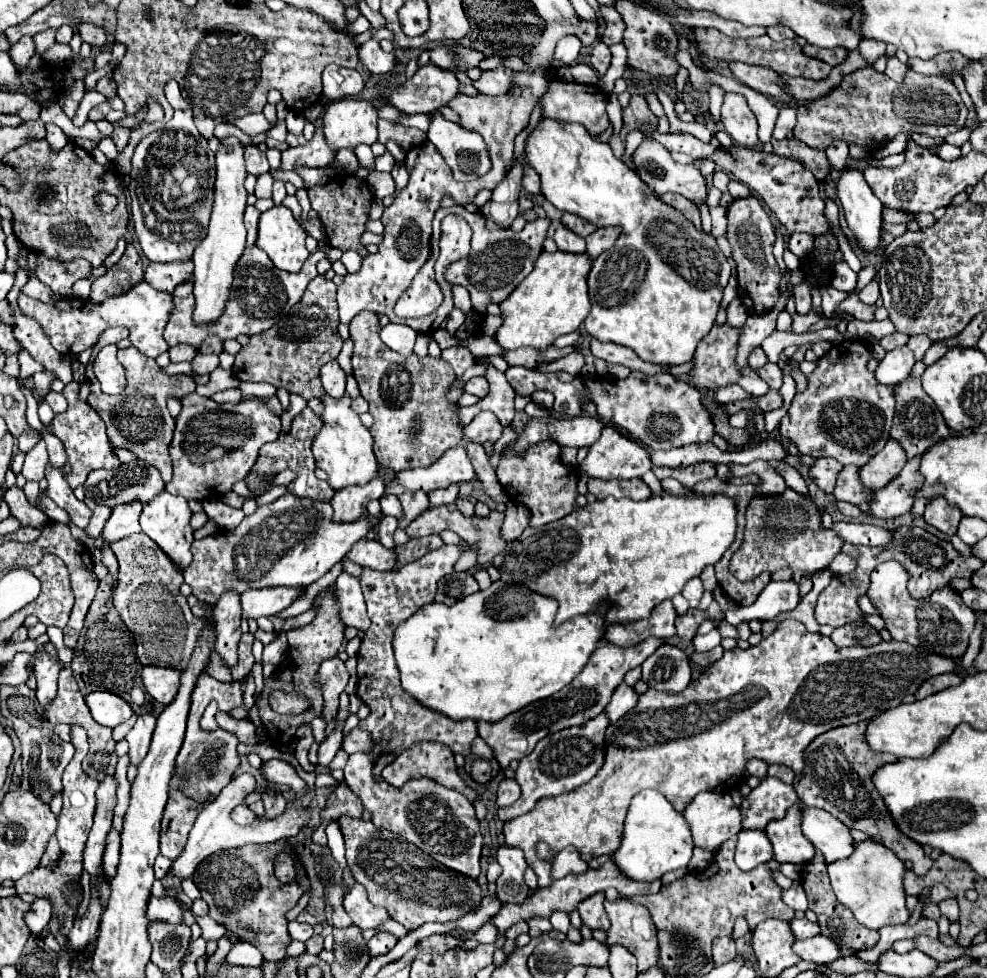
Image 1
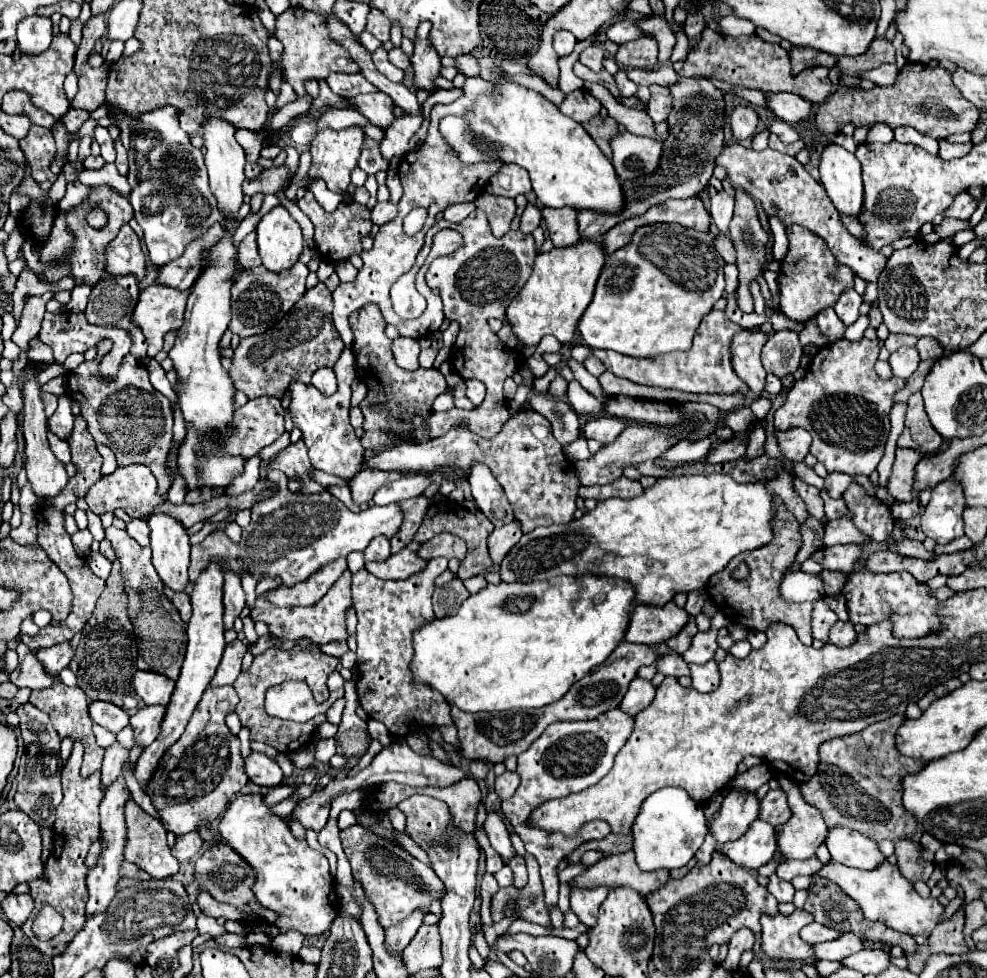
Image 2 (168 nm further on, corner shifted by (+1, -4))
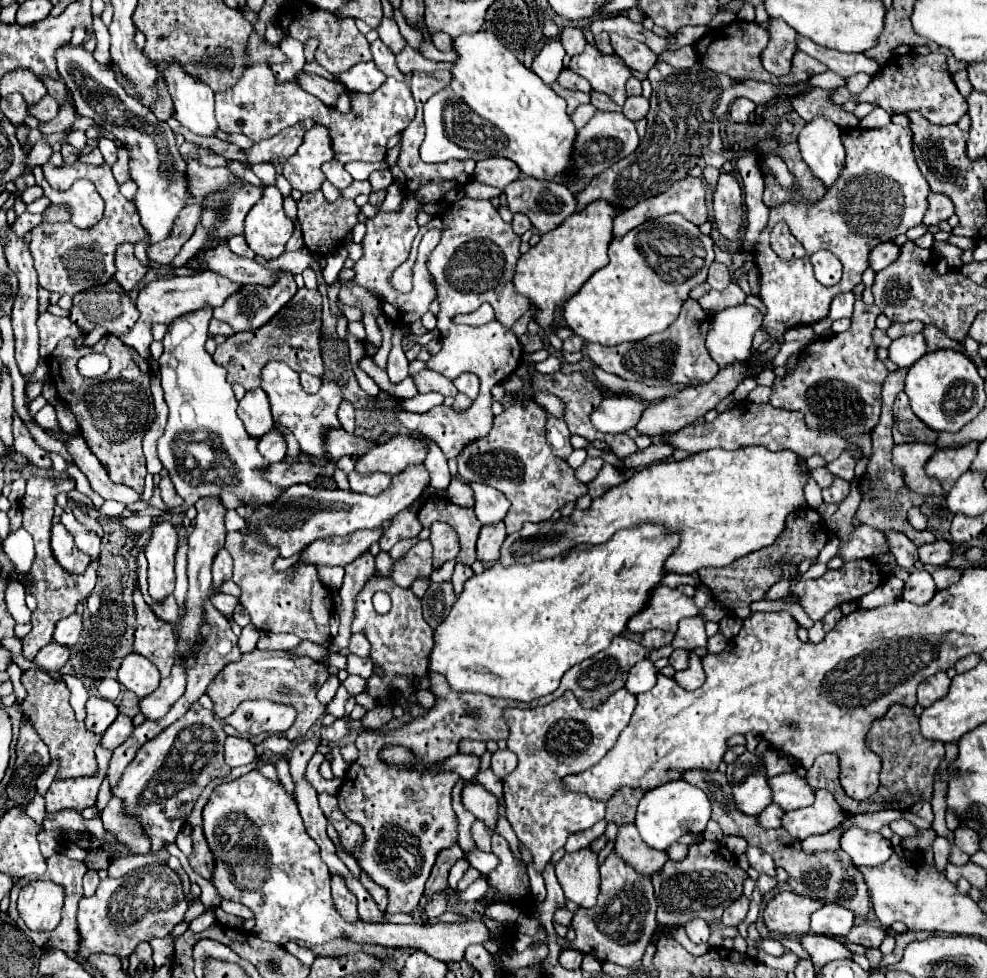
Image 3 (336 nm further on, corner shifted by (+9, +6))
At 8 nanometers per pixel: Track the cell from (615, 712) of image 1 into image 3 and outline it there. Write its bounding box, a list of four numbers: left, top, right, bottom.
[626,658,656,694]

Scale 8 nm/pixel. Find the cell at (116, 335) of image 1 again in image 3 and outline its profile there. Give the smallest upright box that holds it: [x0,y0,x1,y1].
[48,336,154,492]

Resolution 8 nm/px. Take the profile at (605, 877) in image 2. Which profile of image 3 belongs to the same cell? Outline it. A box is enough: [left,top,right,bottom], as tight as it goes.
[614,824,668,876]

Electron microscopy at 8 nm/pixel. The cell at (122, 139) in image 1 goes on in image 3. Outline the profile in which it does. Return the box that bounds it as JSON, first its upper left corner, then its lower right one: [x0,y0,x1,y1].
[112,146,130,184]

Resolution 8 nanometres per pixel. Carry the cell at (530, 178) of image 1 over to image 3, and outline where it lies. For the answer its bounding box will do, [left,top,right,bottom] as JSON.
[474,158,520,190]

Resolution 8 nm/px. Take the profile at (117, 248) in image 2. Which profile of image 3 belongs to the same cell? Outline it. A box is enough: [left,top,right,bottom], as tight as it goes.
[116,244,148,290]

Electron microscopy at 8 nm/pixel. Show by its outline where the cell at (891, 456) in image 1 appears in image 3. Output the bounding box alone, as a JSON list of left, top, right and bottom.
[892,442,944,496]

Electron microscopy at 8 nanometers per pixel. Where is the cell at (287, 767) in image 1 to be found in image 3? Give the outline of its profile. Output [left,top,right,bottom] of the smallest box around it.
[224,736,256,768]

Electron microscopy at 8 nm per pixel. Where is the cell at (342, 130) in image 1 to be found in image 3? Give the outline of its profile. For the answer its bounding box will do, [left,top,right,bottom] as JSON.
[282,124,334,192]

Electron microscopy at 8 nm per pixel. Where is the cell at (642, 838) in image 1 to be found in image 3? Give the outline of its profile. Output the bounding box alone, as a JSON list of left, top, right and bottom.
[636,780,710,850]

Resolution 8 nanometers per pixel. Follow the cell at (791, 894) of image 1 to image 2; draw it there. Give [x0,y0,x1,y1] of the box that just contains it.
[766,872,796,902]

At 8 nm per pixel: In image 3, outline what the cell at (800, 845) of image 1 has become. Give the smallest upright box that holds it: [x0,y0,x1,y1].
[782,790,846,840]

